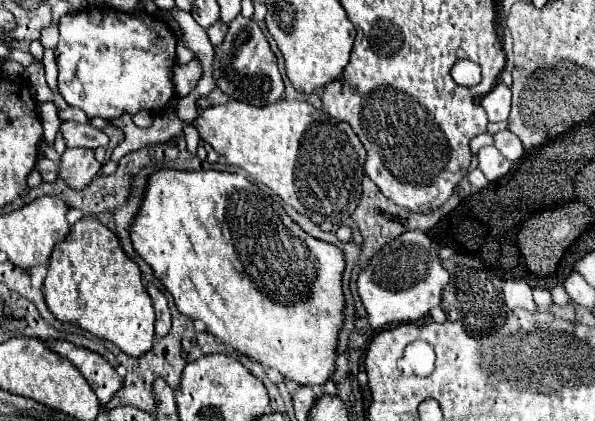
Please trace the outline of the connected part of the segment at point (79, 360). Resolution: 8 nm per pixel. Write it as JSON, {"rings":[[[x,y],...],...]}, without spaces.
{"rings":[[[51,340],[47,344],[51,350],[55,350],[57,354],[63,354],[67,360],[71,360],[79,368],[79,372],[85,376],[85,380],[89,382],[89,386],[93,388],[101,404],[107,404],[115,396],[115,392],[121,388],[123,380],[117,376],[115,368],[103,356],[63,340]]]}

